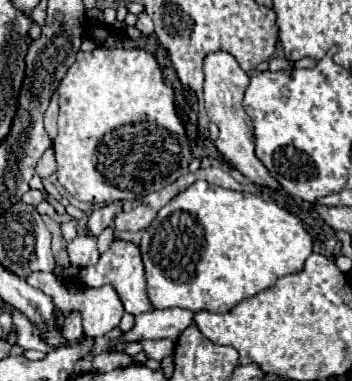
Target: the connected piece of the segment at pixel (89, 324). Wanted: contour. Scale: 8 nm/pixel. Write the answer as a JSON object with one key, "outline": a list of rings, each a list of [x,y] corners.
{"outline":[[[36,273],[28,277],[28,283],[32,287],[38,287],[40,291],[44,291],[46,295],[50,295],[54,299],[56,309],[60,309],[62,313],[70,313],[70,311],[80,311],[82,313],[82,325],[84,325],[84,333],[88,337],[104,337],[108,331],[112,331],[114,327],[118,327],[122,315],[124,315],[124,307],[122,301],[118,297],[118,293],[114,291],[112,285],[104,285],[98,289],[84,289],[84,291],[76,291],[76,293],[68,293],[64,285],[58,283],[58,279],[52,273]]]}

